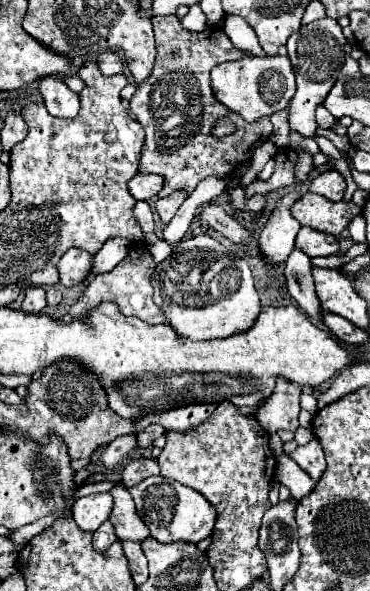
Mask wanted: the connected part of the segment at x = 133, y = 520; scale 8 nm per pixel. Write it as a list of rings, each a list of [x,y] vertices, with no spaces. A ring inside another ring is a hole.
[[[117,486],[111,490],[111,496],[115,500],[115,506],[113,506],[109,520],[115,526],[117,538],[143,542],[149,536],[149,528],[145,526],[145,522],[141,522],[131,494],[127,490],[123,490],[121,486]]]

